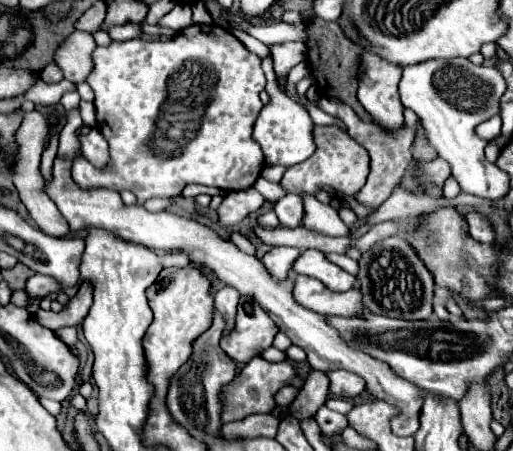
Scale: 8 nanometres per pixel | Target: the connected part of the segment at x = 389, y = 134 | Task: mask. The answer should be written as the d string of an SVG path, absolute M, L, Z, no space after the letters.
M320 97L318 107L330 115L340 117L348 125L348 133L370 153L370 179L366 181L366 187L362 187L362 191L356 195L356 201L370 205L370 207L382 205L392 195L392 191L400 185L402 177L406 175L408 163L412 161L412 141L414 141L416 129L404 125L398 131L386 131L378 123L364 123L354 113L352 107L348 107L346 103L340 103L338 99L330 99L330 97Z

